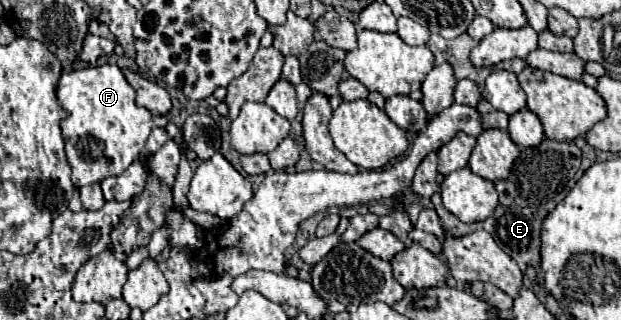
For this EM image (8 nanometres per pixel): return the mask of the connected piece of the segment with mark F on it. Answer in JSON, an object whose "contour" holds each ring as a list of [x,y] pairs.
{"contour":[[[106,63],[102,67],[62,73],[56,95],[60,105],[68,111],[68,117],[62,121],[62,135],[76,189],[120,175],[140,157],[154,127],[152,113],[134,103],[134,89],[126,83],[118,65]]]}

